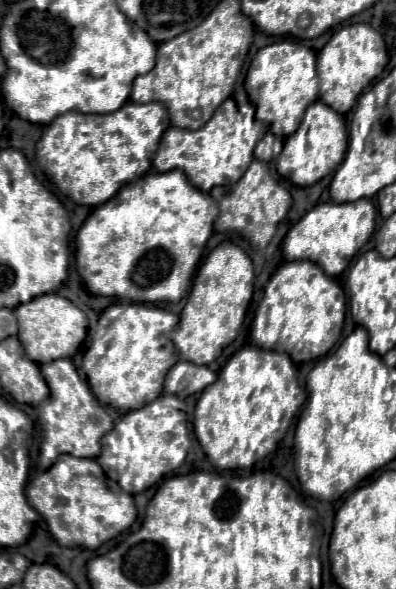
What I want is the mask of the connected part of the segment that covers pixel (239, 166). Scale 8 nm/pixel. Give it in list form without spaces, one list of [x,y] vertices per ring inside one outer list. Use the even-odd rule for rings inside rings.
[[[228,98],[226,102],[222,102],[222,106],[218,106],[210,122],[206,122],[206,126],[202,126],[200,130],[166,130],[160,142],[160,150],[154,156],[154,168],[158,172],[170,172],[178,168],[188,176],[190,184],[200,188],[202,192],[208,192],[210,188],[220,186],[228,180],[238,182],[238,178],[242,178],[242,174],[246,172],[246,166],[250,166],[250,162],[254,160],[252,152],[256,142],[267,130],[266,125],[255,120],[255,108],[251,103],[242,105],[240,114],[238,104],[232,98]]]

